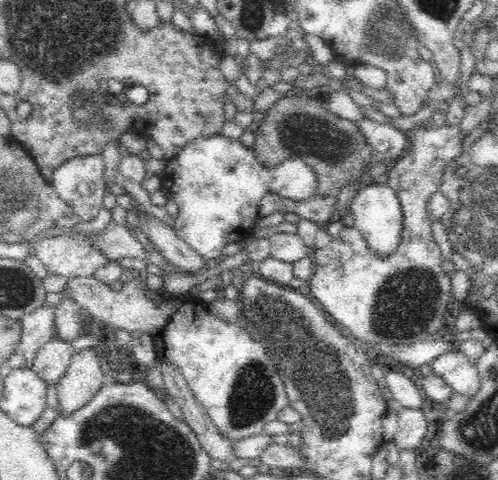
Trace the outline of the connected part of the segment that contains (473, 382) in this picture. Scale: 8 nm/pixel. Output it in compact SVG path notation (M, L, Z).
M461 350L442 354L429 364L431 371L437 374L452 388L465 397L474 396L479 390L479 374L474 365Z

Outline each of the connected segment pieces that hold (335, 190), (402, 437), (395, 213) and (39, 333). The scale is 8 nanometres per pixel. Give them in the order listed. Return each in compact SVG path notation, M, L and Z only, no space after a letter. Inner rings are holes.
M288 94L276 100L271 108L264 112L258 129L258 142L253 148L254 155L267 169L272 170L284 160L302 159L317 174L315 193L307 200L308 204L296 204L295 200L268 193L262 198L259 206L259 216L270 216L274 212L280 214L297 214L302 220L315 222L318 228L326 226L336 218L334 204L340 190L342 180L353 182L360 178L366 166L370 164L371 149L366 138L361 134L354 121L343 119L328 112L322 105L325 97L306 94ZM260 136L264 140L260 142Z
M401 407L397 415L398 428L396 434L391 438L399 452L402 450L414 450L416 452L426 432L428 423L421 410L408 410Z
M383 180L362 186L350 202L349 208L354 215L353 226L363 236L375 256L386 258L398 250L403 226L402 205L400 205L398 195L392 187L385 184Z
M42 305L19 321L22 338L17 350L7 360L5 369L33 368L38 350L56 335L56 307Z

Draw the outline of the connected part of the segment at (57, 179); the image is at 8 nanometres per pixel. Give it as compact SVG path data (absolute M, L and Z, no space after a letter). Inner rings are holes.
M100 154L76 156L61 164L52 175L51 186L55 193L79 216L81 222L92 222L103 207L102 197L107 188L104 164Z

